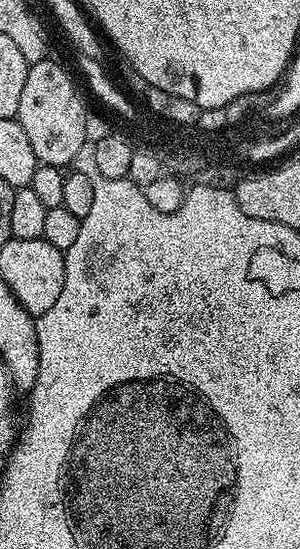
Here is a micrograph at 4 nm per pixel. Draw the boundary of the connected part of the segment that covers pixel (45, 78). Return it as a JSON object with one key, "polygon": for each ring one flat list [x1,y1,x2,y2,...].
{"polygon":[[51,58,33,63,26,74,26,86,18,102,18,114,22,130,26,130,30,146,37,161,63,169,84,148,88,136,88,112,84,100,72,81,72,76]]}

